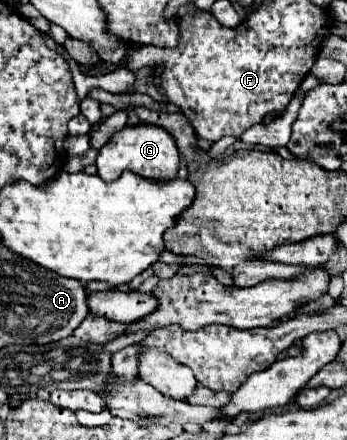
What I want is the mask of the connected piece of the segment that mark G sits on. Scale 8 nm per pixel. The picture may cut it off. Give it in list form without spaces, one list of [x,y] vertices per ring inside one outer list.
[[[135,125],[135,127],[123,127],[117,131],[99,151],[97,157],[97,173],[105,181],[115,181],[121,177],[123,171],[133,171],[137,175],[143,175],[147,179],[155,181],[169,181],[177,177],[179,169],[179,151],[175,145],[175,139],[157,125]]]

